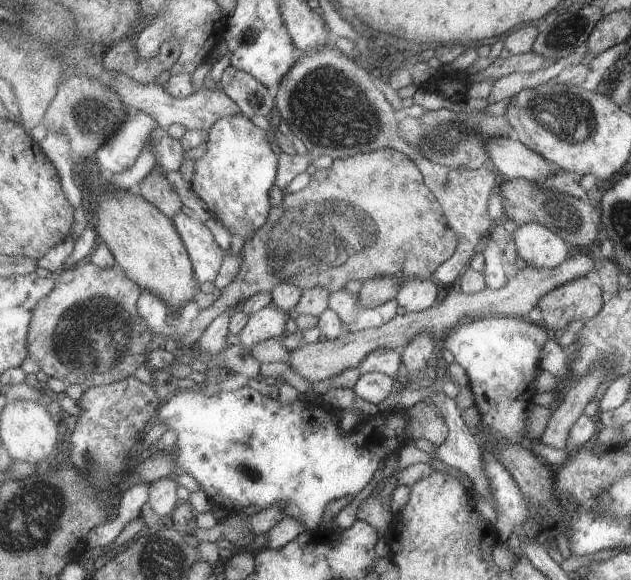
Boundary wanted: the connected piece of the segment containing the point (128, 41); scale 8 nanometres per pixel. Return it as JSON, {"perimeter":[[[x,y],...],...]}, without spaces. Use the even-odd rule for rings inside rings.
{"perimeter":[[[126,37],[122,43],[114,45],[112,49],[106,49],[104,65],[110,73],[128,75],[140,81],[142,85],[154,85],[154,81],[164,71],[172,71],[172,67],[176,67],[180,57],[182,57],[180,39],[168,39],[156,57],[142,59],[138,55],[138,49],[134,47],[134,37]]]}

